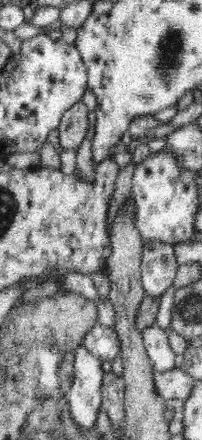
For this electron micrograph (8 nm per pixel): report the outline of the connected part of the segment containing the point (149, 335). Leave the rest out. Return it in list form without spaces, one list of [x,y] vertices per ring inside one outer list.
[[[157,324],[143,330],[144,347],[150,358],[152,372],[167,372],[177,367],[177,355],[168,341],[168,330],[163,331]]]

